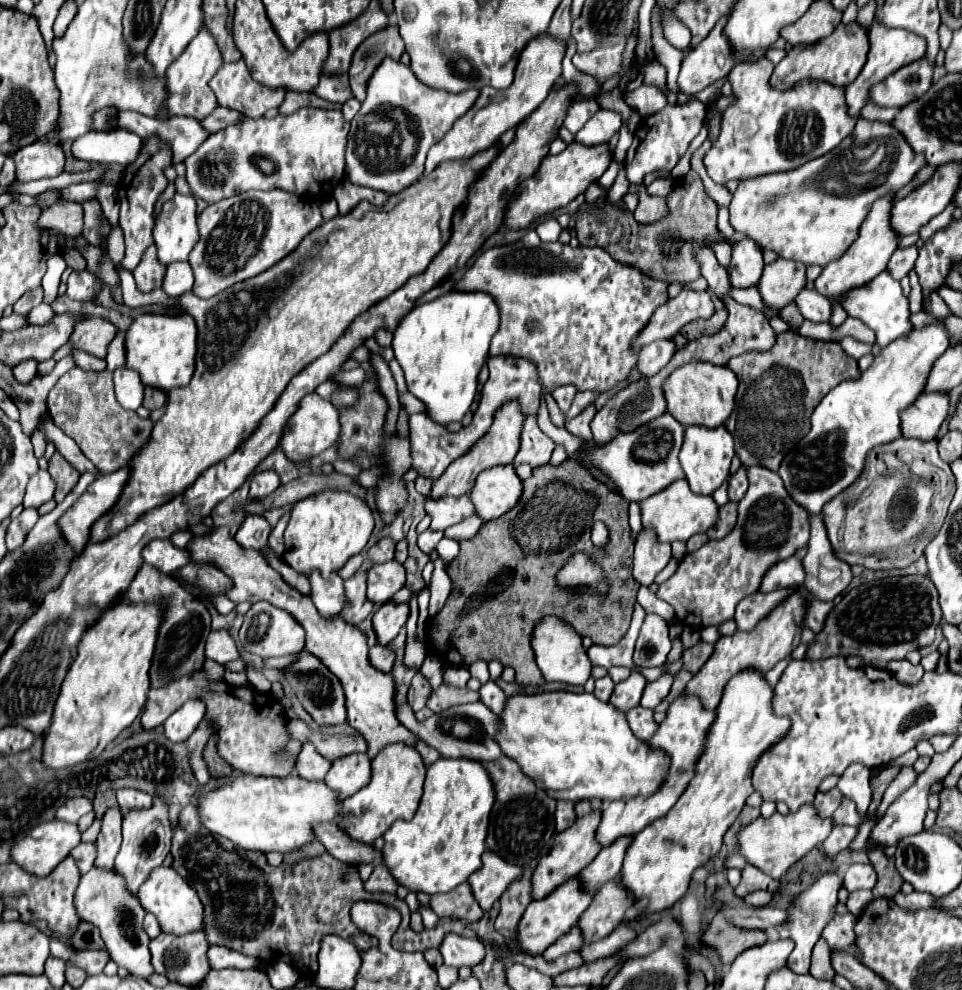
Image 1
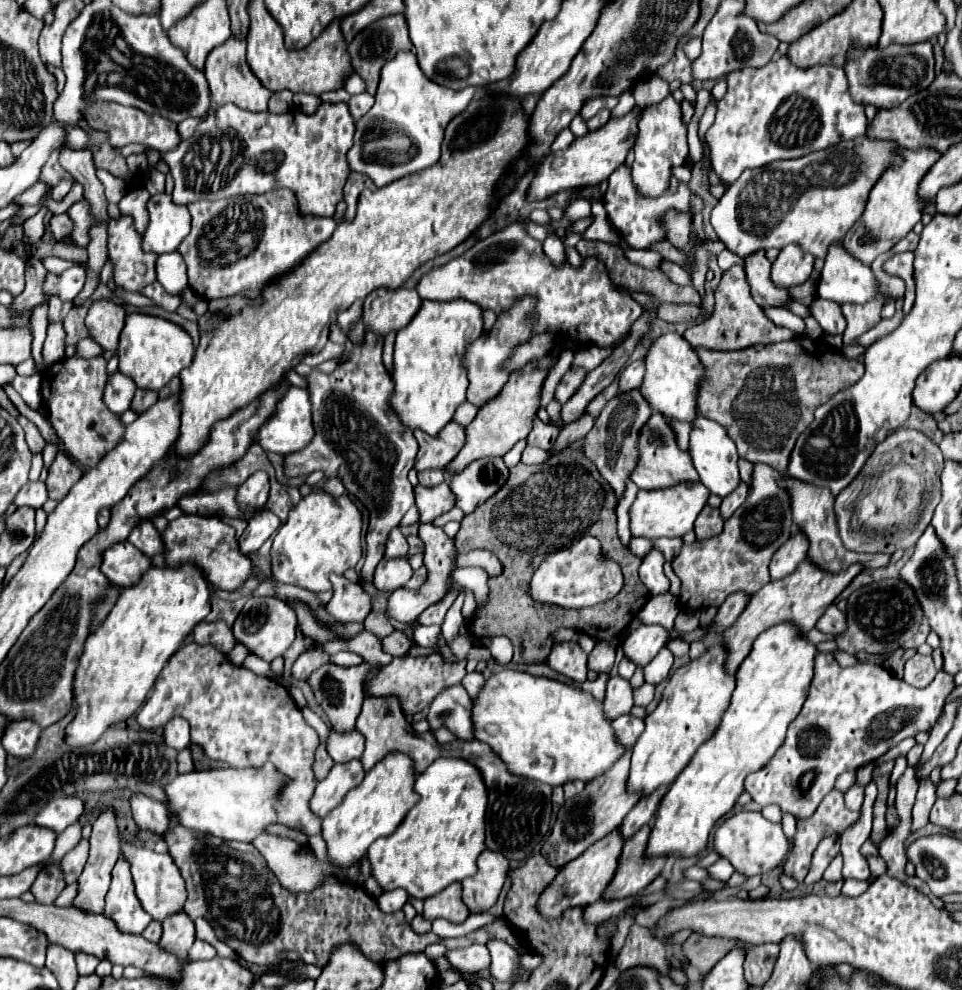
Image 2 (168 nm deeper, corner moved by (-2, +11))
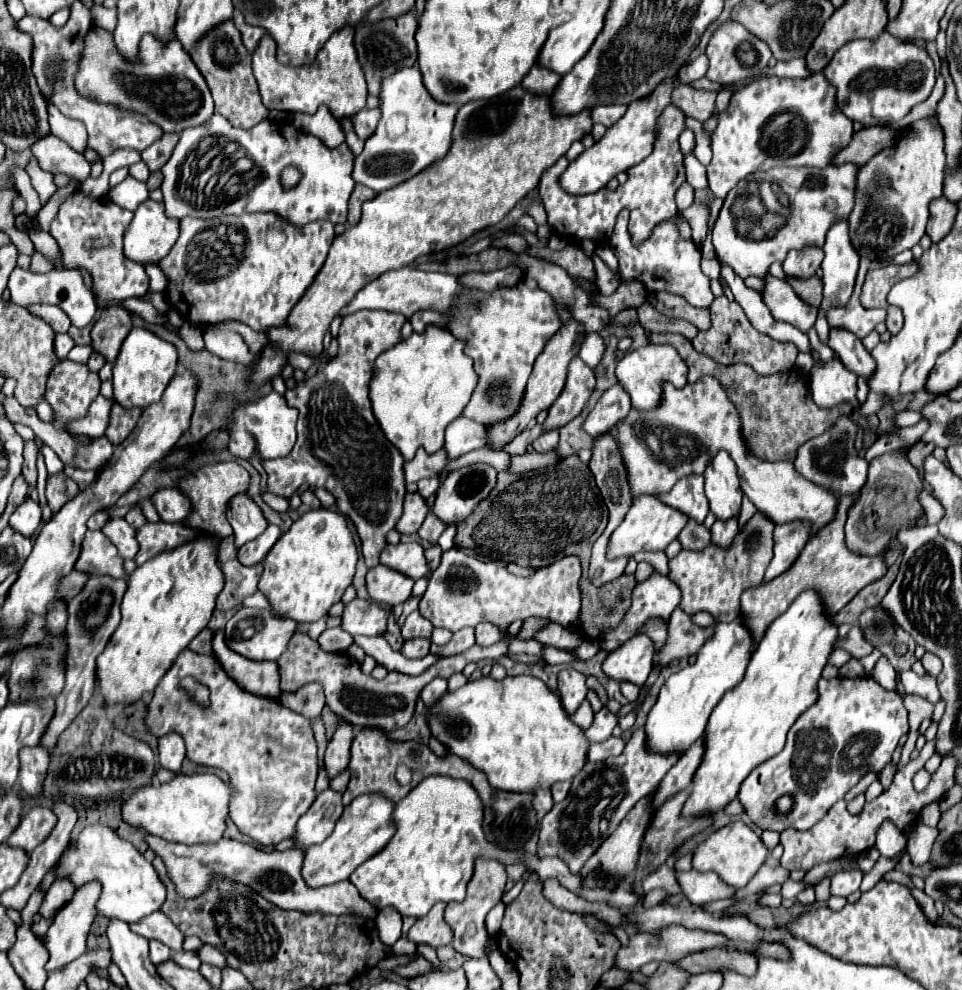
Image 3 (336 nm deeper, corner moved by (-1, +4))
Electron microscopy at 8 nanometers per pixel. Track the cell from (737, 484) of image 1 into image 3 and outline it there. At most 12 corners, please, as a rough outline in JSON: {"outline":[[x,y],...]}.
{"outline":[[737,518],[715,522],[711,528],[711,544],[729,548],[737,536]]}

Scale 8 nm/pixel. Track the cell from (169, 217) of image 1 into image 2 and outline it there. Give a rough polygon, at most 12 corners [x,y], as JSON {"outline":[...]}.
{"outline":[[152,195],[144,251],[176,251],[190,233],[186,205]]}

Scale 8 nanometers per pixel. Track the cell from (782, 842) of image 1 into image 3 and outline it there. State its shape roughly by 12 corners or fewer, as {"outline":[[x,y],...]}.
{"outline":[[743,822],[697,844],[691,864],[745,888],[769,850]]}

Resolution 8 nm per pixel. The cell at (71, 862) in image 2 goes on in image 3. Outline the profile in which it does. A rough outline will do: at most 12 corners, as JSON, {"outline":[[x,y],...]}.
{"outline":[[53,882],[39,908],[53,918],[73,898],[71,882]]}

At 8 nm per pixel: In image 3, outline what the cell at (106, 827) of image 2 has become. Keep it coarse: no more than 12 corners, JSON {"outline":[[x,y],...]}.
{"outline":[[95,882],[55,916],[43,946],[47,972],[85,952],[97,916]]}

